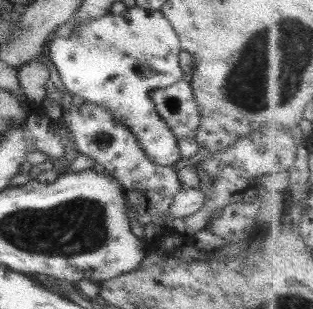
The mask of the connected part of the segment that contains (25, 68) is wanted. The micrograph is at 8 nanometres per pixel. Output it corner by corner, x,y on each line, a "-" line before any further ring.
37,61
26,62
19,67
17,81
23,89
23,95
33,105
39,105
46,97
45,87
48,81
49,71

